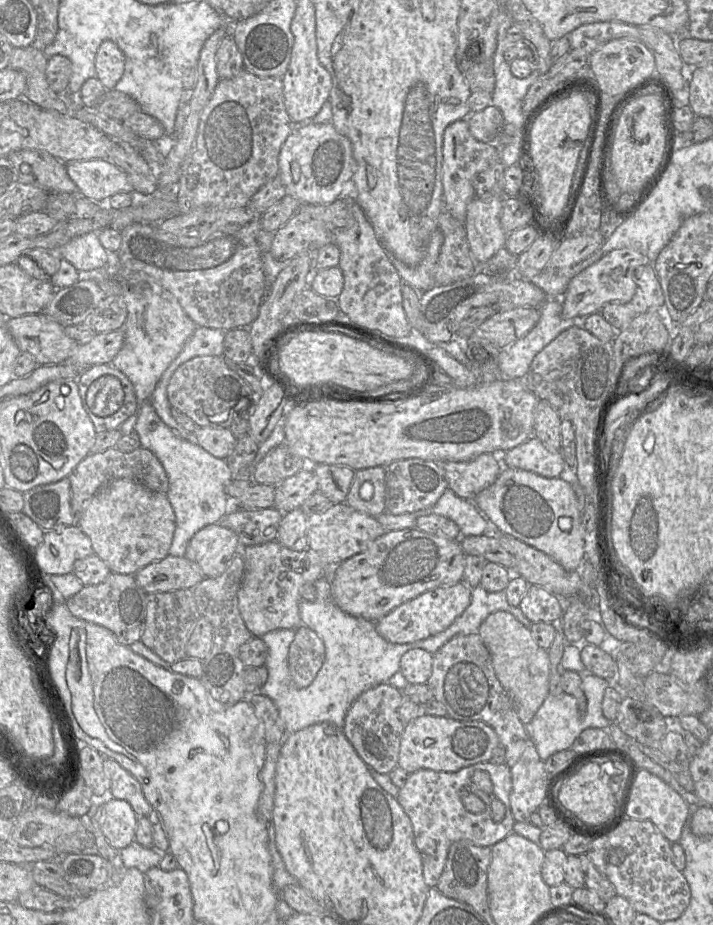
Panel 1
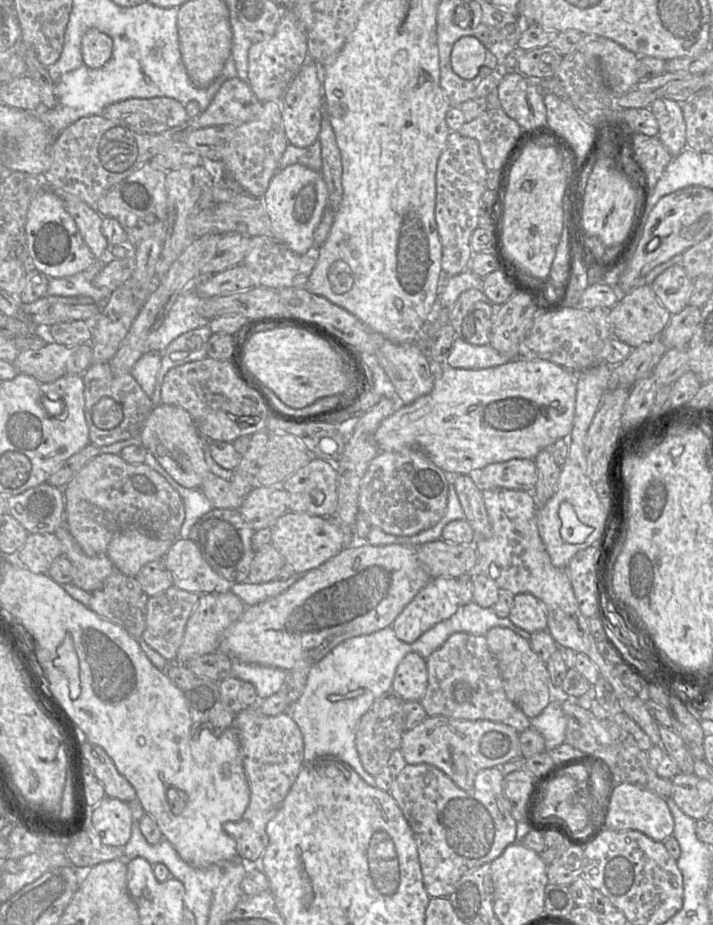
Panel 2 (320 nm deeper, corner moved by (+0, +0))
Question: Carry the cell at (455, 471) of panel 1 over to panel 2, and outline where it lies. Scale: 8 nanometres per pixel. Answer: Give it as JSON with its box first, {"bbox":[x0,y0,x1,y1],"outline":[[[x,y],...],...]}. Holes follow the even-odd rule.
{"bbox":[474,488,661,745],"outline":[[[492,488],[482,490],[484,505],[492,527],[492,535],[489,538],[477,538],[474,547],[477,553],[477,571],[492,579],[500,591],[509,591],[513,595],[530,593],[544,606],[547,615],[547,631],[552,635],[558,646],[570,648],[576,653],[587,655],[597,666],[600,676],[604,677],[612,686],[617,697],[617,709],[626,713],[649,736],[653,745],[661,745],[659,725],[654,720],[645,705],[645,696],[638,694],[622,682],[618,670],[618,664],[606,661],[597,648],[597,641],[589,629],[589,619],[580,611],[574,595],[571,582],[566,569],[556,568],[552,565],[550,557],[540,538],[536,521],[536,504],[532,492],[510,490],[504,488]]]}

